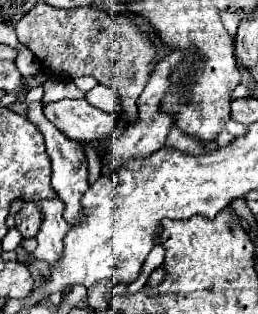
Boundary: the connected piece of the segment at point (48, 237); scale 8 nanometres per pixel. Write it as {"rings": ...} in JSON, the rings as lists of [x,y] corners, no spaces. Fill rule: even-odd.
{"rings":[[[60,198],[52,200],[40,200],[36,202],[44,214],[42,228],[36,236],[38,248],[34,250],[34,258],[44,260],[44,262],[58,262],[62,258],[62,238],[66,236],[66,230],[70,230],[70,224],[62,218],[62,202]]]}

